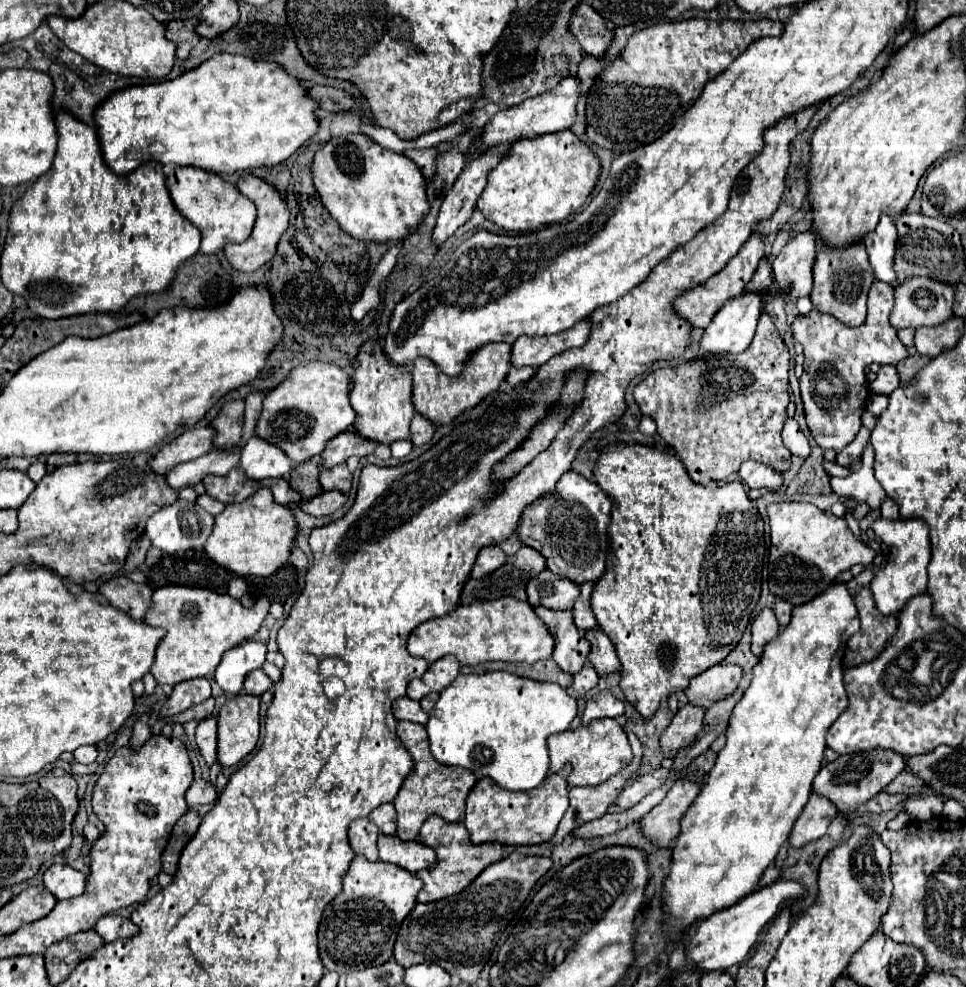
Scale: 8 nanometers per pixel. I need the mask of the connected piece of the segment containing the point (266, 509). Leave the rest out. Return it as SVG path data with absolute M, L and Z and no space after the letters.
M260 488L244 502L228 504L226 510L216 516L214 530L204 548L216 564L238 576L270 576L288 560L296 536L298 522L294 512L288 506L274 502L272 490Z

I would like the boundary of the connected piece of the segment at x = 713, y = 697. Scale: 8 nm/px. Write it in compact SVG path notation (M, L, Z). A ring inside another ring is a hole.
M716 664L698 674L686 688L690 704L710 708L714 702L730 696L742 678L742 668L736 664Z

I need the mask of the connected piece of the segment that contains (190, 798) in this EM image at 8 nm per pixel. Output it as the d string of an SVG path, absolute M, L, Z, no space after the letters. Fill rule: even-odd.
M194 780L192 786L186 792L186 802L188 806L200 806L200 804L212 804L216 802L218 794L214 790L214 786L206 780Z

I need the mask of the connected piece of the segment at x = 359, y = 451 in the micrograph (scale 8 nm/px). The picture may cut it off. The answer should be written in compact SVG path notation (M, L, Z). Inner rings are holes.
M356 430L352 432L340 432L328 446L324 448L324 464L322 466L338 466L340 462L346 462L350 456L368 456L376 450L376 440L362 438Z

